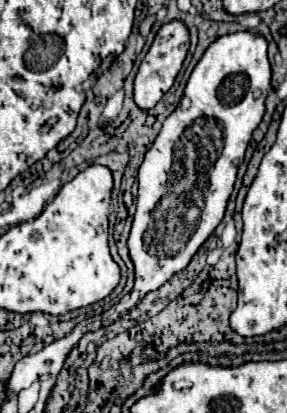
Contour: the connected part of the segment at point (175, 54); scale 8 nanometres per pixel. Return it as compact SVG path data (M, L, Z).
M172 20L158 30L158 34L156 34L148 54L144 56L144 60L138 68L138 74L134 78L134 102L138 104L138 108L152 110L160 102L160 98L172 88L176 74L180 72L182 62L186 58L188 46L190 46L190 38L188 38L188 30L182 22Z

